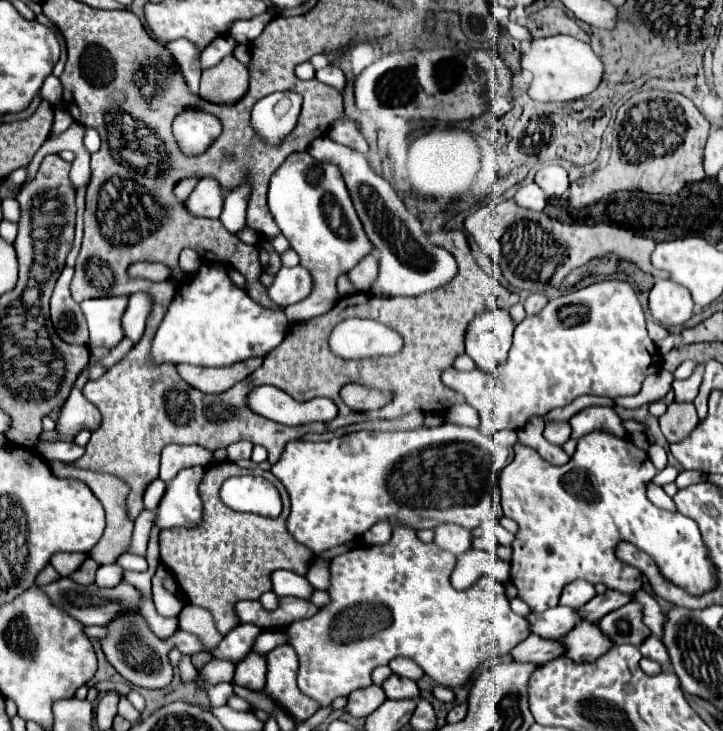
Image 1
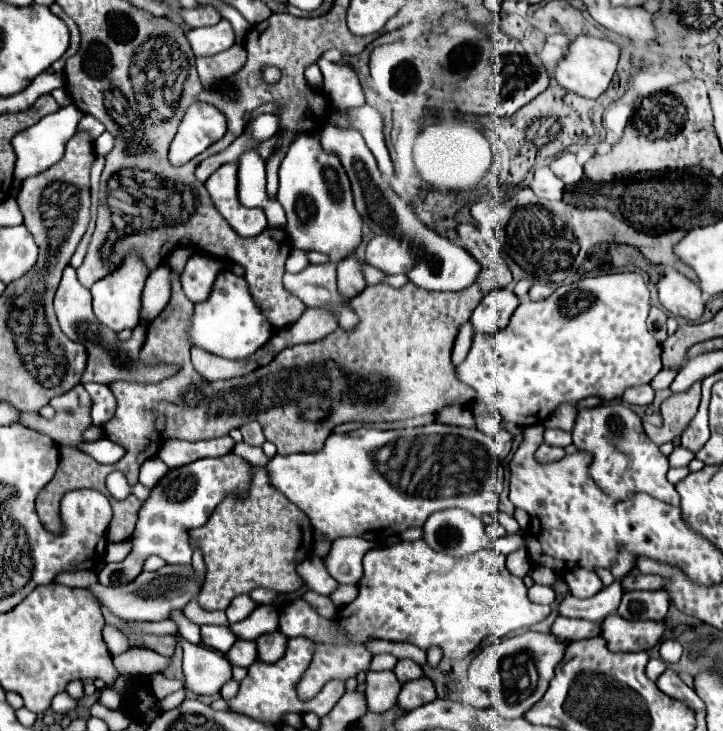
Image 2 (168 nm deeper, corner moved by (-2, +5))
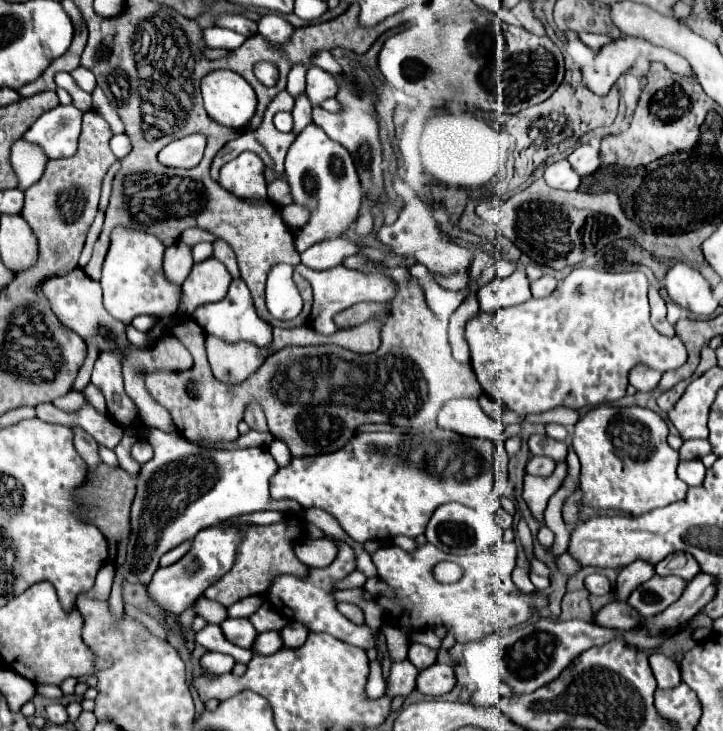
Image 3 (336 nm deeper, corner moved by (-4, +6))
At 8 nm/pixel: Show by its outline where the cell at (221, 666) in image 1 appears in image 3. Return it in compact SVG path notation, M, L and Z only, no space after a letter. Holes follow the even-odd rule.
M266 631L266 633L260 633L252 649L254 649L256 653L262 653L262 655L272 655L272 653L276 653L278 649L282 649L280 631Z

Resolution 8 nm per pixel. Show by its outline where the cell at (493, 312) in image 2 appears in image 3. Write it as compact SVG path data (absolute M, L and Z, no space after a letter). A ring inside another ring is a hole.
M518 269L510 277L496 277L478 291L482 311L498 311L502 307L512 307L516 303L528 301L530 297L530 281L524 269Z

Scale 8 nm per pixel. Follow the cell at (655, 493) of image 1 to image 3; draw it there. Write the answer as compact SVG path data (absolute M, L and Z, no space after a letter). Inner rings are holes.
M600 405L590 409L574 425L572 447L580 459L582 505L592 509L614 509L624 515L644 515L686 497L688 485L678 479L678 451L668 441L666 421L642 407Z

